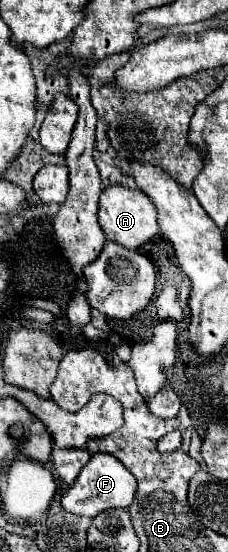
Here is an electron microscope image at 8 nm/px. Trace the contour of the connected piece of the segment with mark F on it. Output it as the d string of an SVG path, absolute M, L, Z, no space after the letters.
M98 452L82 468L76 482L62 496L62 508L78 516L96 516L108 508L128 508L136 494L136 478L122 466L122 462L110 454Z

